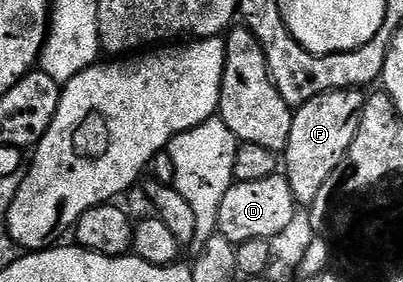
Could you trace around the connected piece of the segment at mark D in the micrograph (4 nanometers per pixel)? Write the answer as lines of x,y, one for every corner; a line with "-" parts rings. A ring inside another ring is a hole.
277,171
270,179
257,179
255,183
236,181
224,194
218,207
218,233
238,246
250,239
276,239
292,225
298,206
294,199
294,191
290,187
287,176

